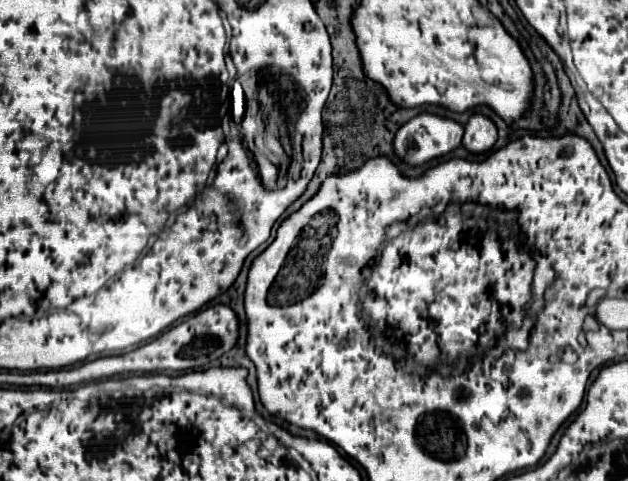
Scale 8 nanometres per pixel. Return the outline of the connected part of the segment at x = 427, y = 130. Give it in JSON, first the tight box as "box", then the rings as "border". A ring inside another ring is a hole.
{"box":[394,111,464,165],"border":[[[424,111],[404,123],[394,139],[396,155],[410,163],[422,165],[432,157],[450,153],[462,143],[464,127],[448,117]]]}

